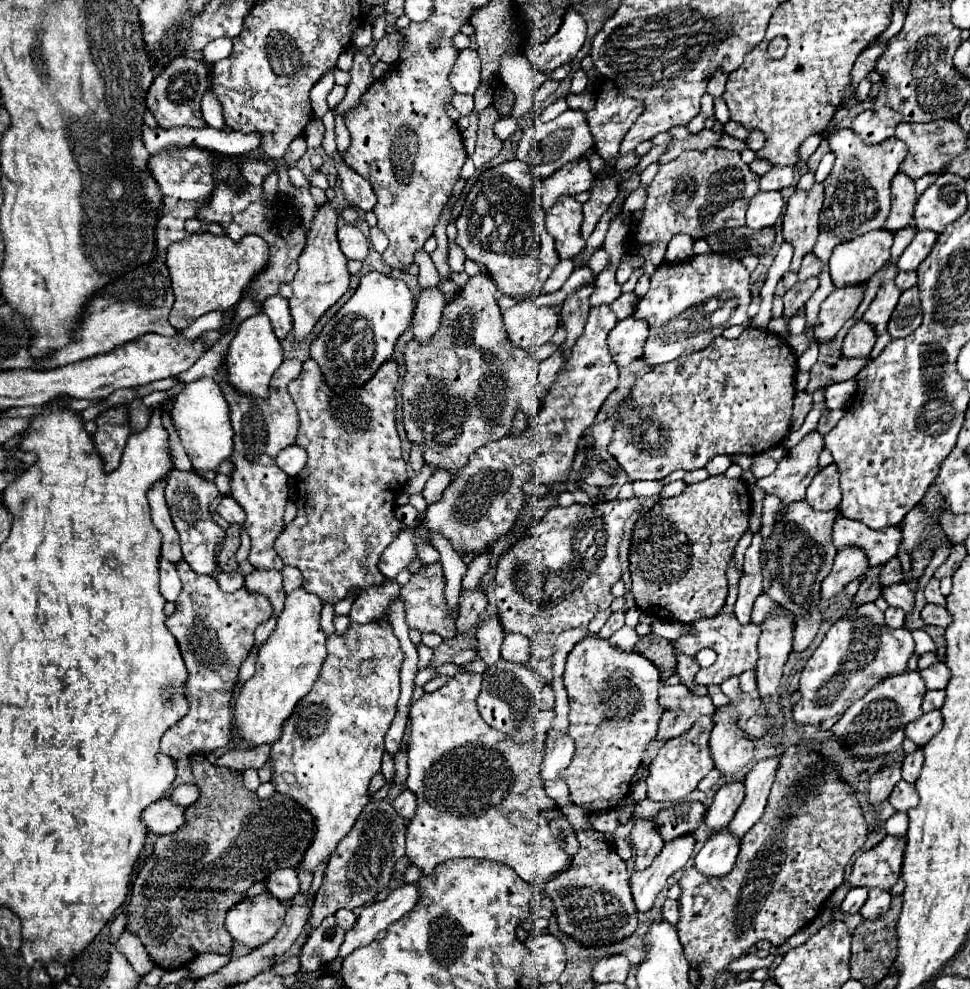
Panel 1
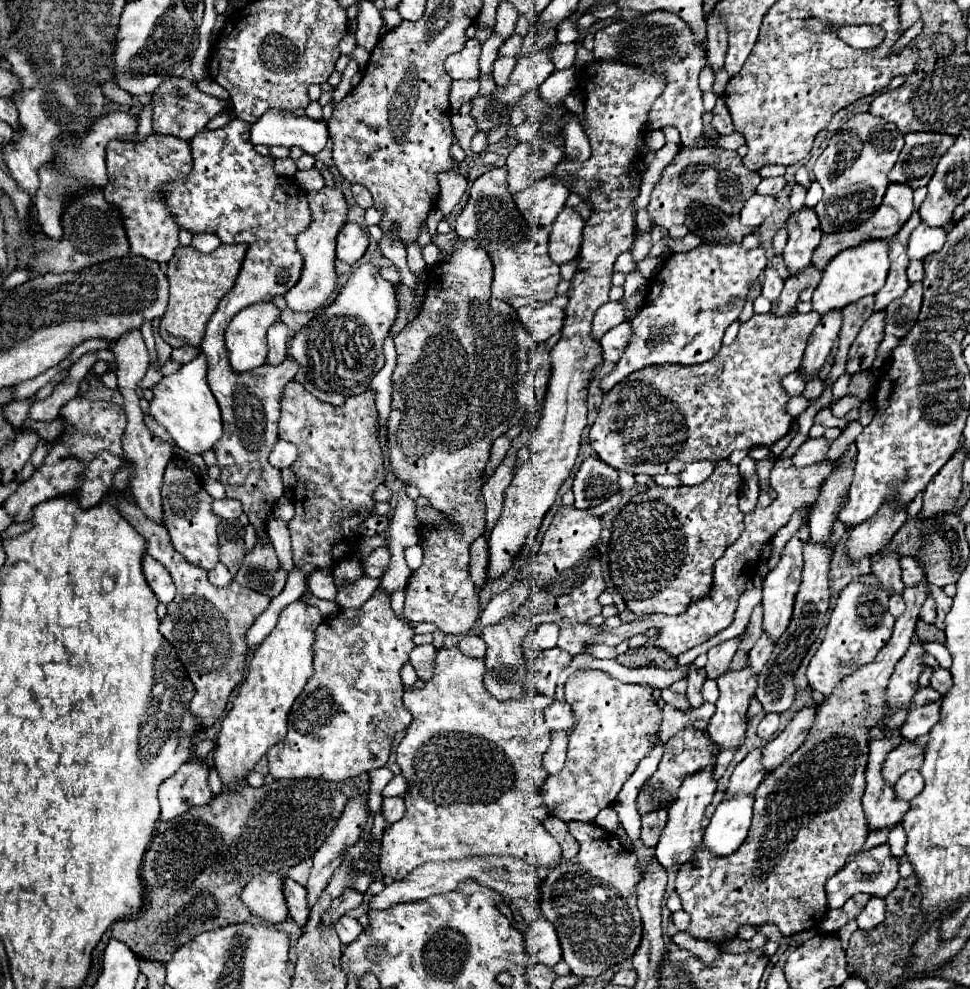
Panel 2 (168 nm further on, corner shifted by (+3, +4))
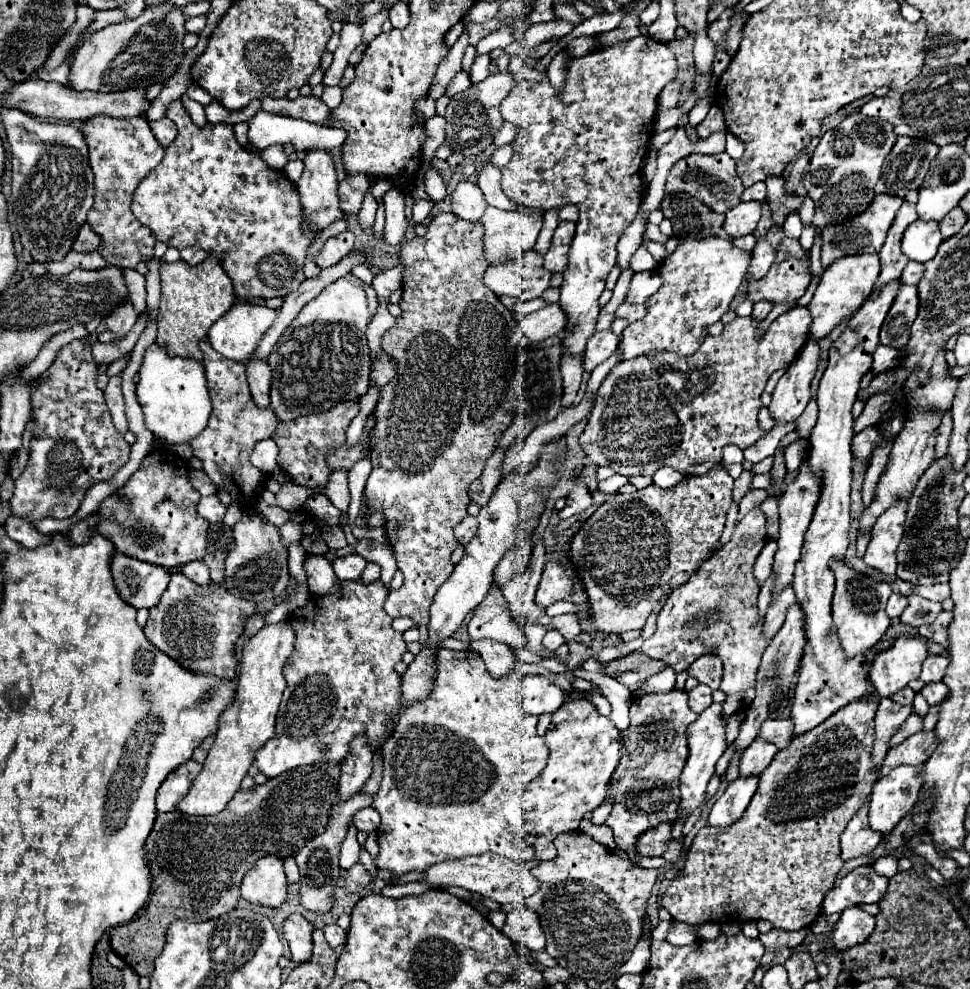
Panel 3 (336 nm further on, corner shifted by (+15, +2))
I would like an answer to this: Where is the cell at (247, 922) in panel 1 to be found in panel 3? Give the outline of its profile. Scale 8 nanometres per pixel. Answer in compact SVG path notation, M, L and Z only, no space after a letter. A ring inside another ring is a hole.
M264 856L242 878L240 896L250 904L280 908L286 900L286 886L282 860L276 856Z

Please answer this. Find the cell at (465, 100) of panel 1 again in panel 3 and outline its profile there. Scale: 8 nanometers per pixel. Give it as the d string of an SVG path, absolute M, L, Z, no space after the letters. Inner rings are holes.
M460 72L460 74L456 74L456 78L448 84L448 88L446 88L446 96L452 98L452 96L464 92L470 84L472 84L472 82L470 82L470 76L468 76L466 72Z

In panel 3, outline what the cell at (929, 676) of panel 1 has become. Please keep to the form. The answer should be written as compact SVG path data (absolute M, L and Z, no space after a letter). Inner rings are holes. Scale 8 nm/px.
M928 682L928 684L924 684L920 694L926 698L926 702L930 706L936 706L936 702L940 702L940 698L944 698L944 694L948 694L948 688L944 686L944 682Z

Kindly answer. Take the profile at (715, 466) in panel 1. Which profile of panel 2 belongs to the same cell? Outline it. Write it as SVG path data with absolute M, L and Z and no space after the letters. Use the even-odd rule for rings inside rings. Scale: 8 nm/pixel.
M694 462L684 468L684 472L678 472L678 480L682 486L696 486L702 484L714 470L714 464L710 462Z

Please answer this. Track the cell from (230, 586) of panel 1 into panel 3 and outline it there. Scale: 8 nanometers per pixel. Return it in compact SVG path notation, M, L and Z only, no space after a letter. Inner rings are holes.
M198 560L198 562L190 562L190 564L182 566L180 572L182 572L184 576L188 576L192 582L200 584L200 586L208 586L208 584L212 584L212 580L210 580L210 572L208 572L208 566L206 566L202 560Z

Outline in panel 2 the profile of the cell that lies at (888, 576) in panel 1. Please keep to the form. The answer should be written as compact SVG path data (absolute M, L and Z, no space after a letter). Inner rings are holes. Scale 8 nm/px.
M904 556L900 560L900 566L902 566L902 582L904 582L904 586L918 586L918 584L926 582L924 580L924 570L918 566L918 562L914 558Z

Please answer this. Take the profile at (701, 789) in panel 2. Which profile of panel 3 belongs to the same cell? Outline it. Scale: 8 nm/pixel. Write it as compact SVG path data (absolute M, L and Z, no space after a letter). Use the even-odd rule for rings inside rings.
M720 704L708 706L690 726L688 726L688 748L690 748L690 758L688 758L688 768L684 768L684 778L680 778L680 804L676 810L676 818L684 820L688 818L704 800L706 800L706 786L708 780L714 774L716 760L724 754L726 750L726 734L724 734L724 722L720 722Z

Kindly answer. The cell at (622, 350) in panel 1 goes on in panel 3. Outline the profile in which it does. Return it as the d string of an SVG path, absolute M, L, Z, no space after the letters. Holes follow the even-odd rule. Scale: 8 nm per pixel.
M610 328L602 330L602 332L596 332L586 344L586 354L584 354L582 368L586 372L592 372L598 364L602 364L606 358L610 358L616 348L618 348L618 336Z

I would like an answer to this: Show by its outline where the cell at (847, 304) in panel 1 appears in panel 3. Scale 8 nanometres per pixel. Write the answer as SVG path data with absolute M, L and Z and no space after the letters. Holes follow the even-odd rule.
M808 340L774 388L770 412L778 422L792 422L804 412L804 406L810 398L810 382L816 374L816 366L818 340Z

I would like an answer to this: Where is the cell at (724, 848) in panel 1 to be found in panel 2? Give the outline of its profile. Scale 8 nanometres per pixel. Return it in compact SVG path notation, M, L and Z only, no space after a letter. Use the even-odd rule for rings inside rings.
M732 796L718 804L704 832L704 844L716 856L728 856L746 840L752 822L752 796Z

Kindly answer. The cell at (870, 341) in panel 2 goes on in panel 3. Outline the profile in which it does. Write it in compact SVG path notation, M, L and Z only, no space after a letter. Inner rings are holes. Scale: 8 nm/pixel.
M892 282L884 286L884 290L880 290L880 294L876 294L874 300L864 302L864 306L860 306L860 310L850 318L846 330L830 348L828 368L818 384L818 394L816 394L818 420L810 436L808 466L812 474L820 478L822 486L820 486L820 496L812 522L804 534L802 554L800 560L796 562L796 572L794 572L794 592L796 598L800 600L800 606L804 606L806 612L806 638L808 638L800 662L800 676L794 694L794 704L790 708L794 736L812 730L820 722L824 722L824 718L828 718L834 710L840 710L840 706L868 694L866 656L860 654L860 658L844 658L840 644L836 642L836 638L832 638L830 602L834 592L834 574L830 562L844 558L844 552L848 548L850 482L852 482L850 440L854 436L852 432L854 420L850 410L858 394L858 384L872 366L872 354L878 346L878 332L886 318L888 306L892 304L892 298L896 296L898 286L900 282Z

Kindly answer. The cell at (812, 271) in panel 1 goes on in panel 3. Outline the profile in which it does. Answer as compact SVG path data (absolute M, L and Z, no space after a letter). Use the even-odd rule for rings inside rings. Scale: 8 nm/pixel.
M878 194L872 204L868 206L868 210L864 210L864 214L858 214L856 218L848 220L846 224L836 224L836 226L828 226L822 232L822 250L820 250L820 260L822 266L830 266L834 260L848 256L848 254L878 254L880 246L884 244L886 232L892 226L892 220L896 218L900 206L902 206L902 198L890 196L890 194Z

